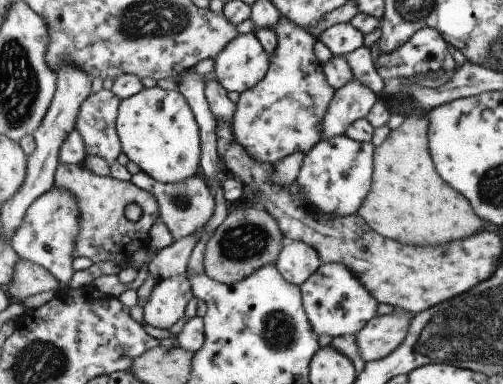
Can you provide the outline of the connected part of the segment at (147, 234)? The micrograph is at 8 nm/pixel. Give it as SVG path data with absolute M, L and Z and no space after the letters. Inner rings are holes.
M59 164L56 173L55 186L72 191L78 202L80 203L80 236L78 237L78 246L76 247L74 256L85 256L94 263L103 263L103 261L127 261L136 249L141 247L149 248L151 245L151 229L157 223L160 217L160 209L158 199L147 190L135 185L133 180L123 181L115 179L111 176L95 175L79 164ZM136 204L141 208L141 218L137 221L130 221L125 215L129 205Z

